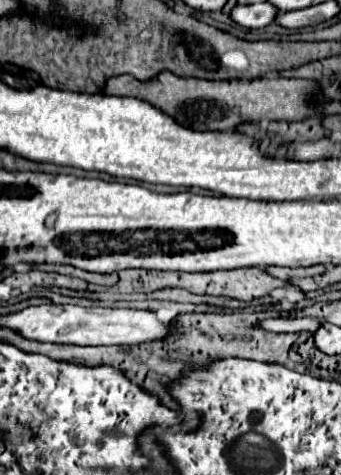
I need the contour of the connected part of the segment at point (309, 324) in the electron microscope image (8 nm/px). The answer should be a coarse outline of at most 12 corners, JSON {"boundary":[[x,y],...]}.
{"boundary":[[266,319],[262,327],[276,333],[318,331],[316,319]]}

